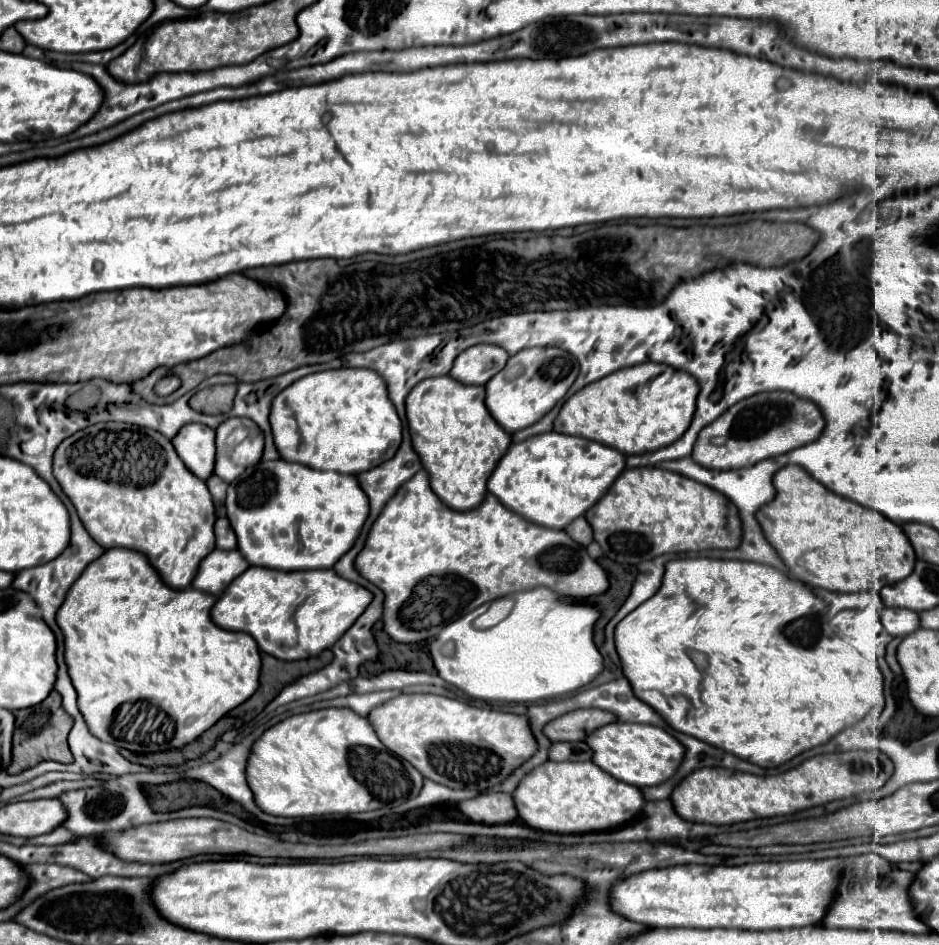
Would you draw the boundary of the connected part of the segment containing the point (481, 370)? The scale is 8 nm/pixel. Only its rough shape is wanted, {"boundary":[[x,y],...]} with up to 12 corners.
{"boundary":[[475,345],[455,359],[449,375],[485,385],[505,367],[499,345]]}

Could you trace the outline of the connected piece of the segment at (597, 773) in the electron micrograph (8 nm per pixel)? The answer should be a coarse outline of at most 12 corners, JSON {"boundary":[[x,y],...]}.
{"boundary":[[593,761],[519,781],[519,819],[549,833],[625,825],[645,799]]}

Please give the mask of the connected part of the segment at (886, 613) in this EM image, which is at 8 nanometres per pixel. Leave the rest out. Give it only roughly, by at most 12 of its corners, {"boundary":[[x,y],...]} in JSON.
{"boundary":[[909,609],[881,611],[881,623],[891,637],[919,629],[919,615]]}

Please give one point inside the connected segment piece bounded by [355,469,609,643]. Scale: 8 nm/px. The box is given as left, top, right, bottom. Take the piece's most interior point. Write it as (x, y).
(433, 564)

